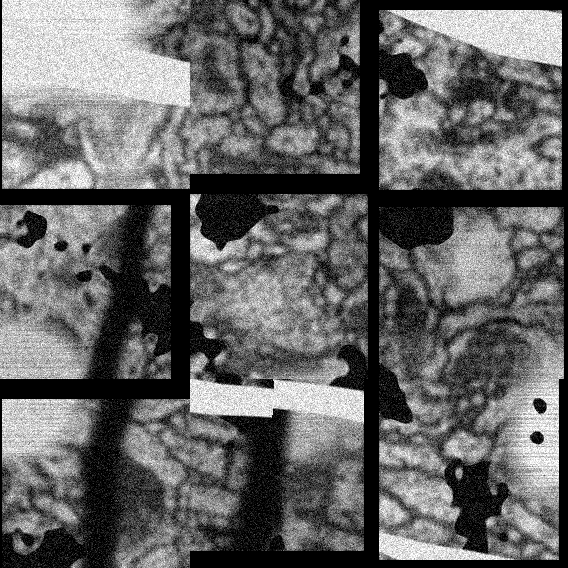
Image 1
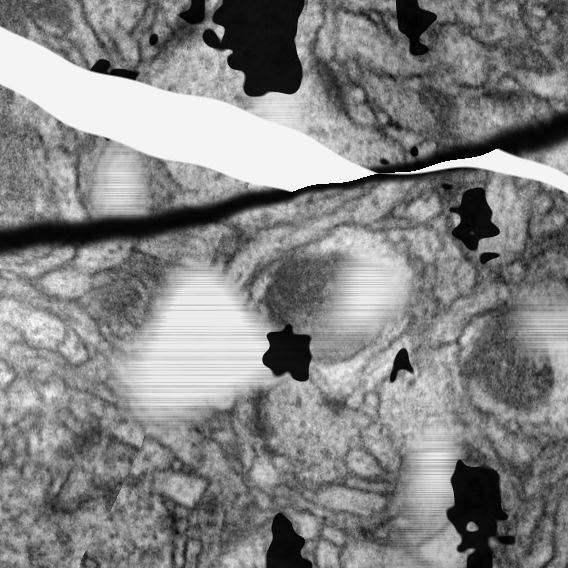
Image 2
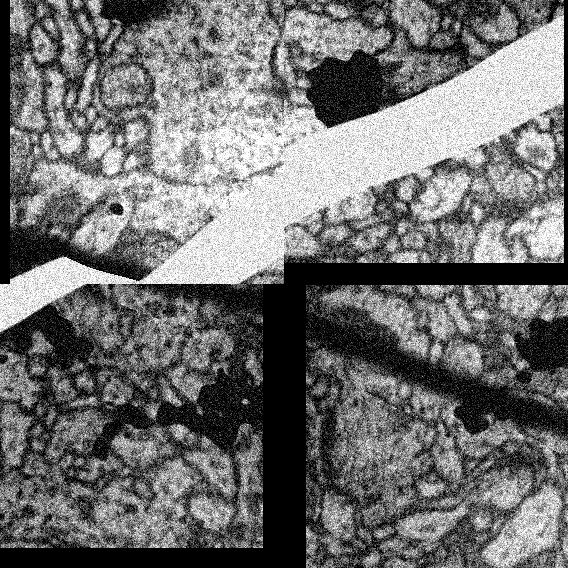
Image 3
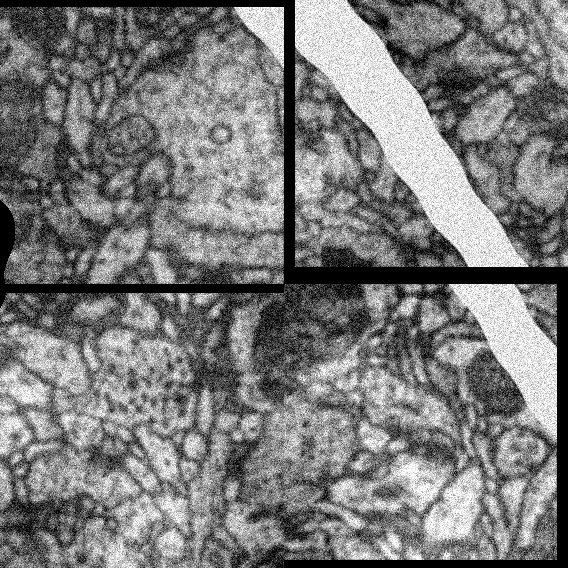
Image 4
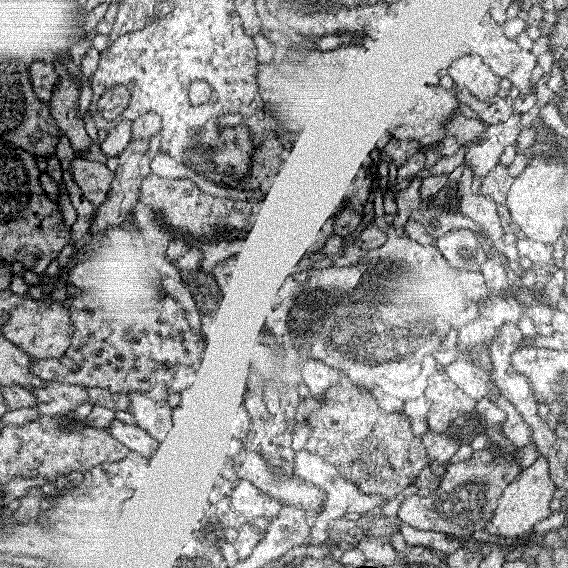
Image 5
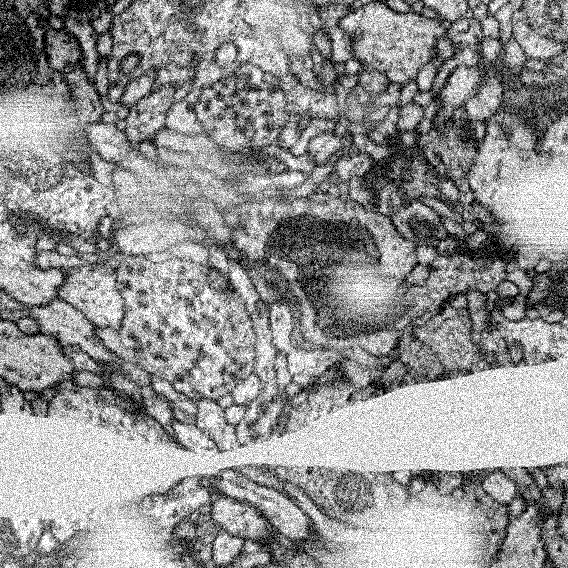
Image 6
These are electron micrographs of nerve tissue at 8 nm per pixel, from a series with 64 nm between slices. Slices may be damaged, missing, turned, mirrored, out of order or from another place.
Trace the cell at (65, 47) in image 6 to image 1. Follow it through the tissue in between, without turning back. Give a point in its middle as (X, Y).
(242, 17)

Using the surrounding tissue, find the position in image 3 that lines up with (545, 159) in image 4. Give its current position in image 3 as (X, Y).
(504, 232)

